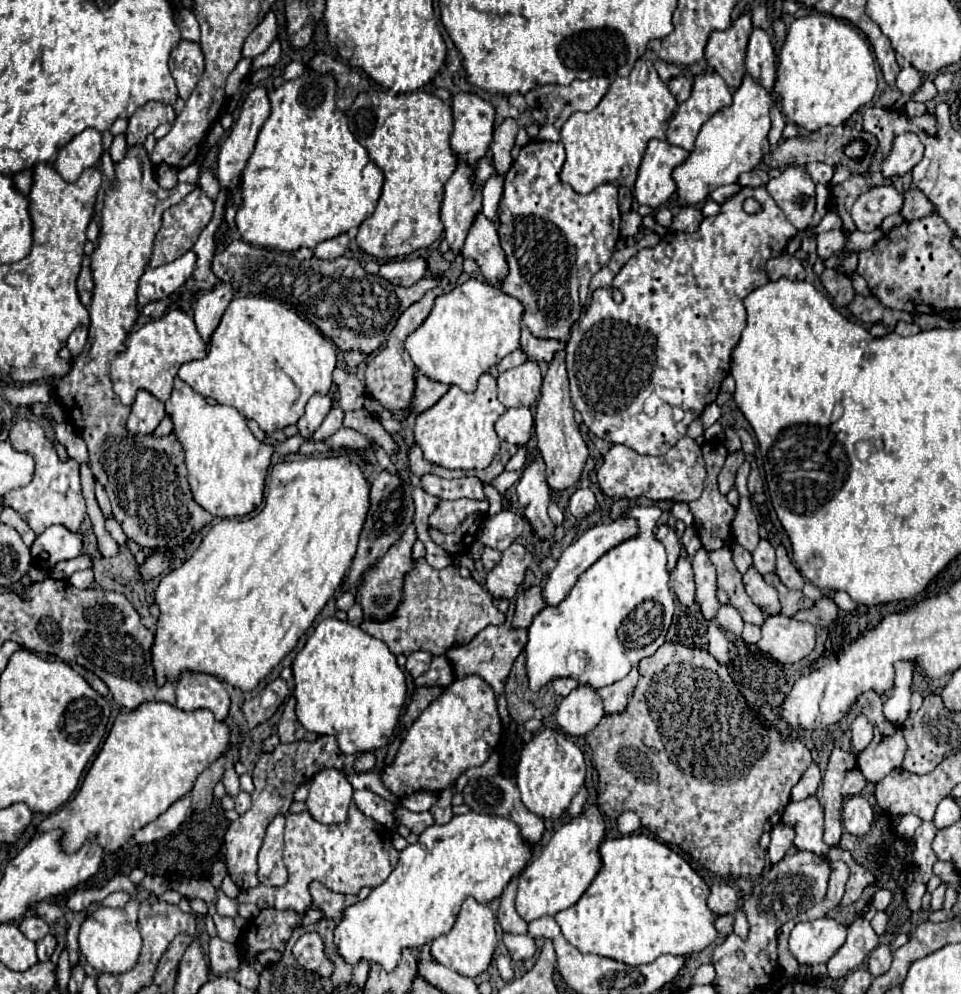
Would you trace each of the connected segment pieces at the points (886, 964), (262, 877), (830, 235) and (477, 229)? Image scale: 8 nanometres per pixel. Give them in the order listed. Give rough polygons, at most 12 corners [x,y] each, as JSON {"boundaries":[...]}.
{"boundaries":[[[879,945],[869,953],[867,965],[873,977],[891,967],[891,949]],[[285,817],[267,827],[257,857],[259,883],[281,887]],[[841,229],[817,235],[817,255],[827,259],[845,247]],[[483,213],[467,233],[463,257],[499,287],[507,275],[495,223]]]}

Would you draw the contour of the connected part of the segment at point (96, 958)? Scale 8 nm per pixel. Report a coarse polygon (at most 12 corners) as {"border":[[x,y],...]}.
{"border":[[137,899],[99,907],[79,931],[79,951],[99,973],[137,965]]}

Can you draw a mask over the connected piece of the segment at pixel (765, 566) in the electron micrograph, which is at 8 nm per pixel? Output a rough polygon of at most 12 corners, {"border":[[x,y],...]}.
{"border":[[761,539],[753,565],[761,575],[775,571],[775,549]]}

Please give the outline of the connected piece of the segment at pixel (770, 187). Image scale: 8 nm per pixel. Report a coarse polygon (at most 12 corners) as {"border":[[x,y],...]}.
{"border":[[787,167],[767,191],[797,229],[815,213],[815,183]]}

